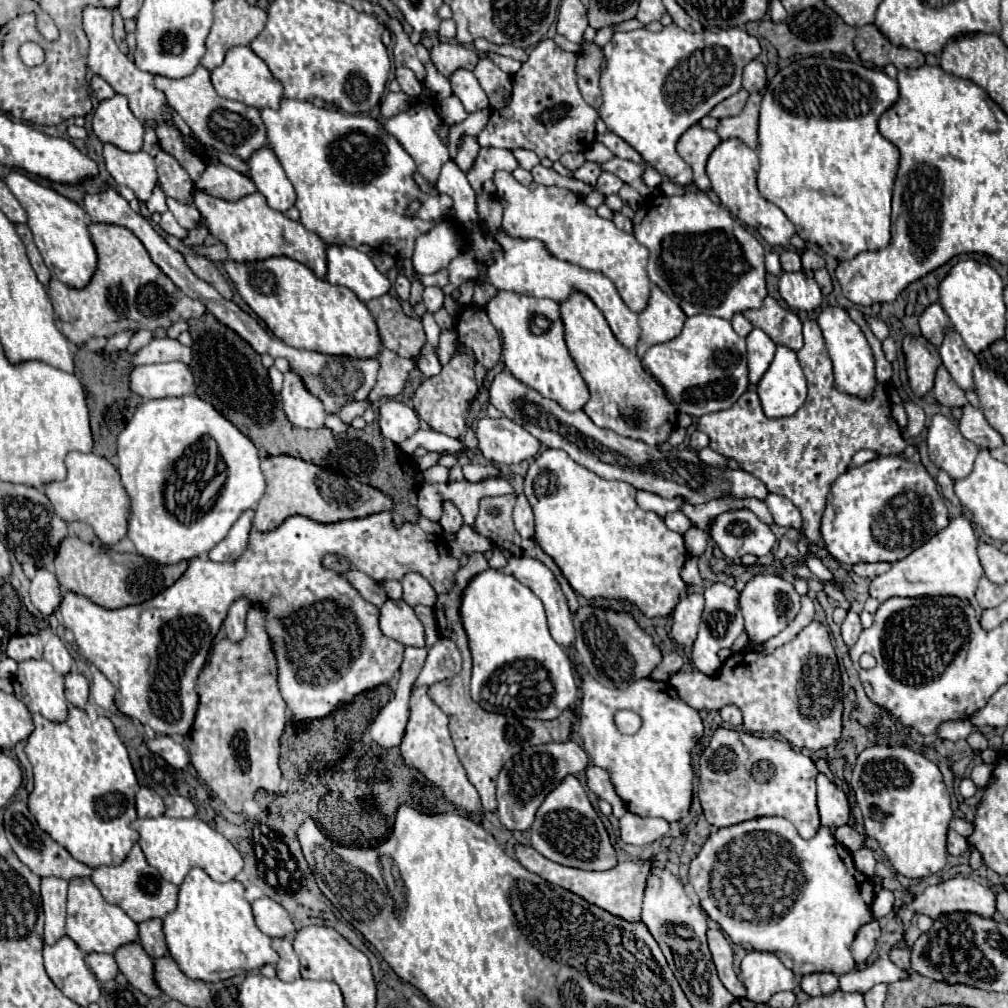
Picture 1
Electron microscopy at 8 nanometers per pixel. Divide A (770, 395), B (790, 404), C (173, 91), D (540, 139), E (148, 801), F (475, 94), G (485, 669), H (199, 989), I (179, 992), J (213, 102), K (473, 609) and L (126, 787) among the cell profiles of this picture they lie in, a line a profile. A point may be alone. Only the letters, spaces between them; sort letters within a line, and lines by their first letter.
A B
C J
D
E
F
G K
H I
L

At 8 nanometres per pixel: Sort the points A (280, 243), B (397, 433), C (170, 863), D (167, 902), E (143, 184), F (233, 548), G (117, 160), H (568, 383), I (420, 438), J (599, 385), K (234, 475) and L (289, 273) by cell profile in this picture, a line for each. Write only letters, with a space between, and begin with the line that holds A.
A
B
C
D
E G
F
H
I
J
K
L

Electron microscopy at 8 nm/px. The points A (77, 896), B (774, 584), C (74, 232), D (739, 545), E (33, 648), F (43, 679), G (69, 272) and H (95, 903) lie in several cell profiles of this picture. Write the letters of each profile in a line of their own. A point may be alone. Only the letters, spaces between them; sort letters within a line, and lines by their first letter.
A H
B
C G
D
E
F

